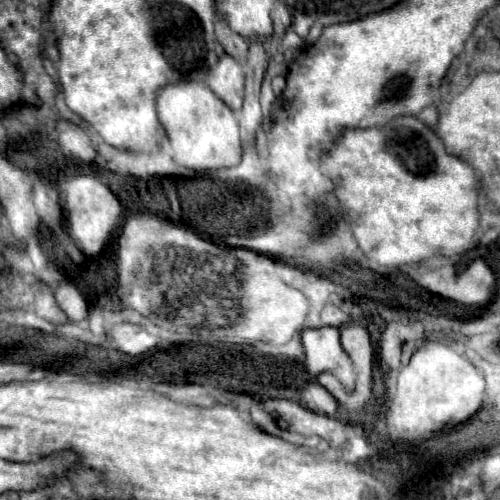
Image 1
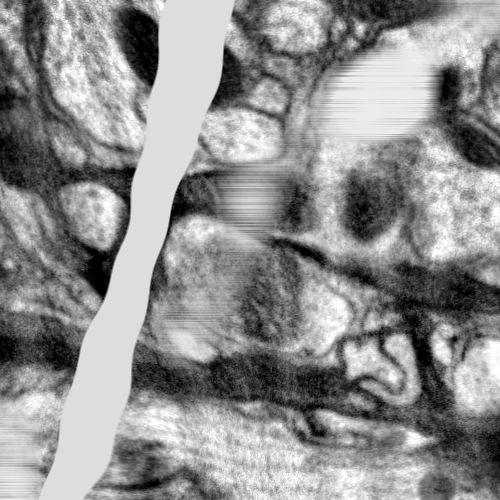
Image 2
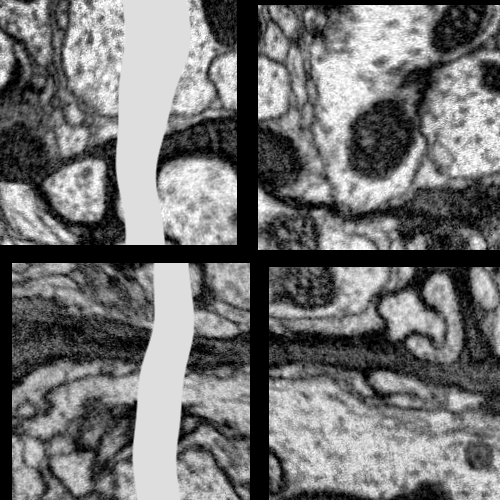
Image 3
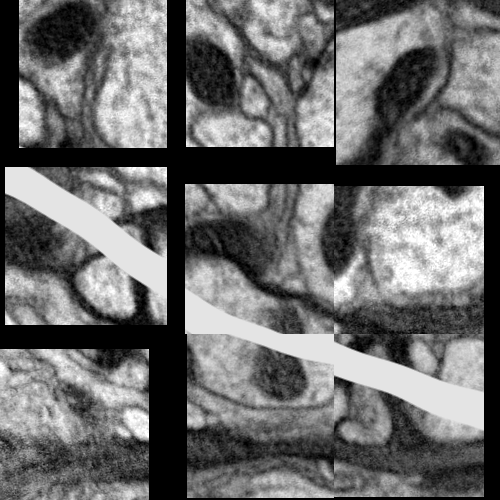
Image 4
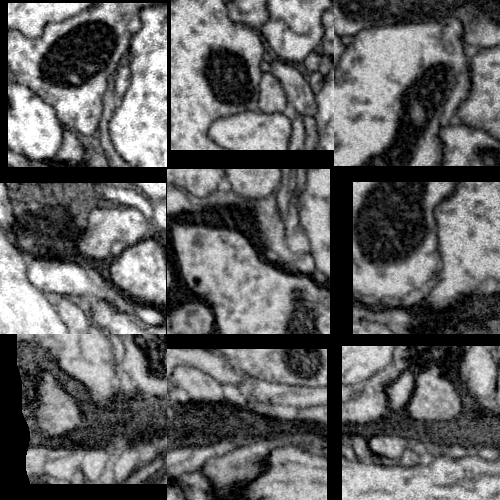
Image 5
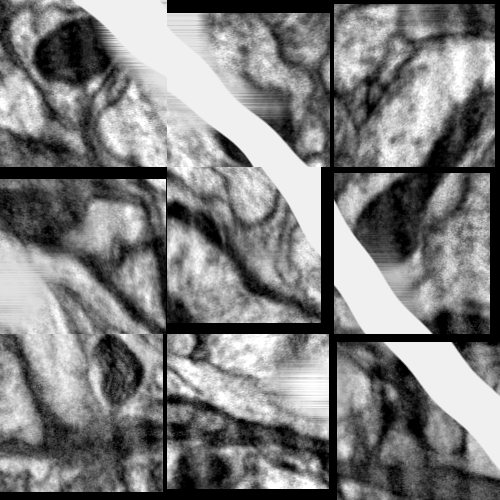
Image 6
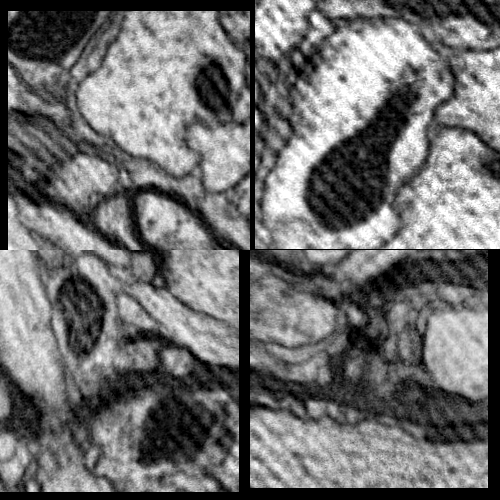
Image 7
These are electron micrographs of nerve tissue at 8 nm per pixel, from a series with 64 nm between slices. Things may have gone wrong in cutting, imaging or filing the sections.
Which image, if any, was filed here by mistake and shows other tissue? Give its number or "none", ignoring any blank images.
none

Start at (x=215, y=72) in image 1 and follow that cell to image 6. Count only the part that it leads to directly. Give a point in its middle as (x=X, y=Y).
(x=314, y=139)

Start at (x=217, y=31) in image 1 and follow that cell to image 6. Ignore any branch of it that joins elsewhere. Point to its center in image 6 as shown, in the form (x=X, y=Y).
(x=343, y=139)

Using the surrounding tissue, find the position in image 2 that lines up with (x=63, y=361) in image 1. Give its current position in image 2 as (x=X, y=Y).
(x=138, y=370)

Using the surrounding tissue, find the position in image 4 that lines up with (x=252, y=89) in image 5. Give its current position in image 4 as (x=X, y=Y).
(x=236, y=92)

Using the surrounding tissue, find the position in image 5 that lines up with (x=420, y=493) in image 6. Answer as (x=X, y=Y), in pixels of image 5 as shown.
(x=459, y=440)

